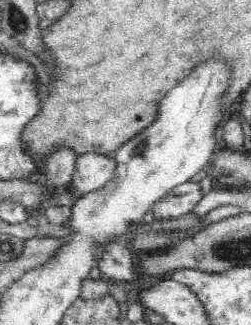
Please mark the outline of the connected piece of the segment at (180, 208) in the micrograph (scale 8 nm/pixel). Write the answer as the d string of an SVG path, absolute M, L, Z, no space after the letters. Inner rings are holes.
M189 180L187 183L182 183L151 204L150 218L171 219L189 213L197 207L203 195L205 193L199 182L193 183Z

